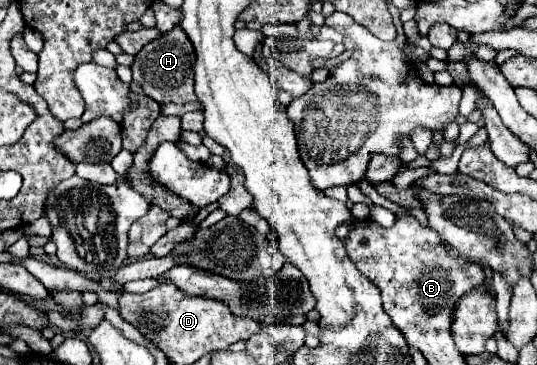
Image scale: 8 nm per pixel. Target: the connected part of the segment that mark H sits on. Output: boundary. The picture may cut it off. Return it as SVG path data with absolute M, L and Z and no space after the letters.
M174 26L170 32L162 34L160 38L148 42L134 58L132 64L132 74L138 86L142 86L144 94L156 100L158 104L184 104L184 102L194 102L198 100L192 86L194 86L194 62L196 62L196 52L186 36L186 32L180 26Z

